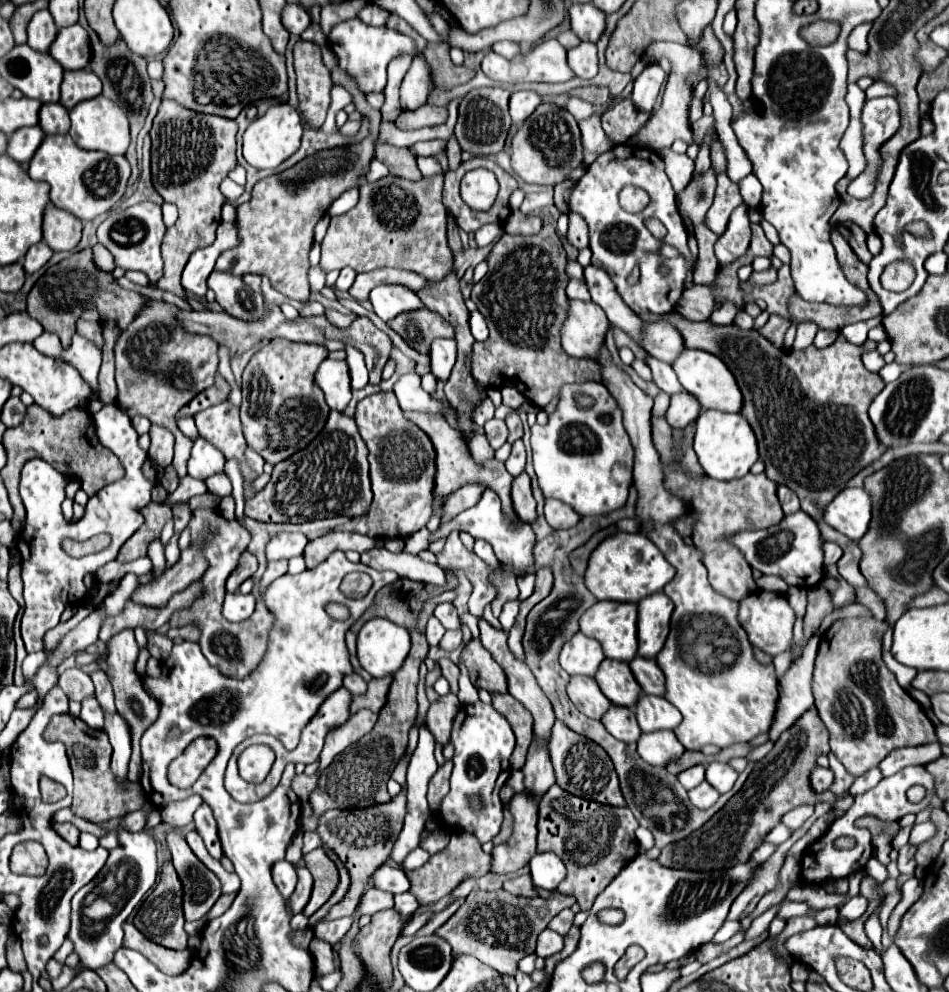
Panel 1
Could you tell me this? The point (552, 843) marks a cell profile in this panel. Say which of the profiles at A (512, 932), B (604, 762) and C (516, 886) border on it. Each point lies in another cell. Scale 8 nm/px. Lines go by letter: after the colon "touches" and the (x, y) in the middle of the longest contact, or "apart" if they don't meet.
A: touches (568, 894)
B: touches (588, 798)
C: apart

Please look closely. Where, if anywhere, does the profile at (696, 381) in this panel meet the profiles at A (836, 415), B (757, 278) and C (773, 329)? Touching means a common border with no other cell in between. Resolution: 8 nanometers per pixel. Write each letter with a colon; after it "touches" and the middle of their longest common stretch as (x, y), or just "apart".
A: touches (727, 368)
B: apart
C: apart

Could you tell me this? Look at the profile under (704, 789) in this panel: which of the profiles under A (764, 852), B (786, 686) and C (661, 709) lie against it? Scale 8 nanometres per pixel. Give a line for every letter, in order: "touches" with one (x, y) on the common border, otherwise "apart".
A: apart
B: apart
C: apart

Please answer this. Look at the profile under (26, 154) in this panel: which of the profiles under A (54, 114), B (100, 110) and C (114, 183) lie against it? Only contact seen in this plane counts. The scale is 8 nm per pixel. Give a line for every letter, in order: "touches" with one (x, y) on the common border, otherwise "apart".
A: touches (41, 129)
B: apart
C: touches (37, 149)

